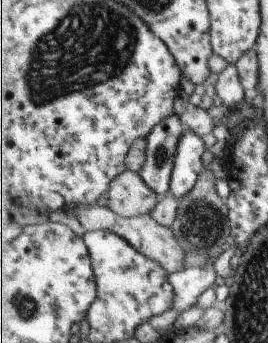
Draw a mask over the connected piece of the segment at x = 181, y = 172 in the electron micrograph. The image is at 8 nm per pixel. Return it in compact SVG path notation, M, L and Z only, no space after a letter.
M186 130L179 142L170 188L170 192L179 200L185 199L194 191L195 184L202 175L203 152L207 146L201 137L196 132Z

